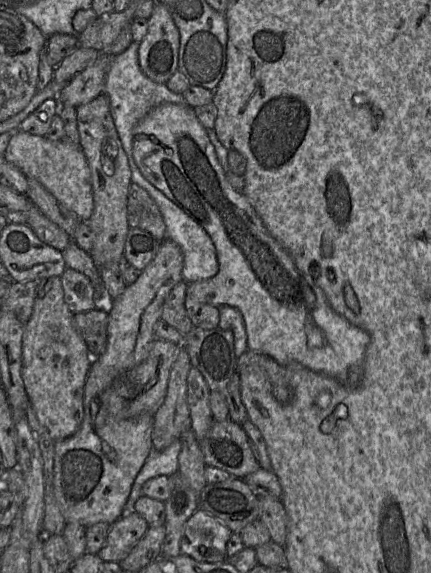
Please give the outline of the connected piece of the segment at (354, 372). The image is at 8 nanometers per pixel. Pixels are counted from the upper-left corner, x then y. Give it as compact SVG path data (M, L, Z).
M164 103L153 108L145 115L133 129L133 148L134 161L143 177L149 181L154 187L160 190L169 200L178 206L186 215L192 218L208 233L216 249L218 261L218 273L212 278L188 283L186 295L190 296L193 301L200 304L208 304L215 307L230 306L238 309L242 314L245 330L247 335L248 349L268 355L272 357L280 365L297 364L306 367L312 371L332 377L344 384L355 386L361 381L363 375L363 365L365 353L370 342L370 335L364 329L351 324L344 317L335 312L329 305L323 290L312 283L298 270L293 258L289 252L267 231L262 220L255 212L254 208L242 192L238 192L232 188L226 179L226 175L220 165L215 153L215 148L211 143L207 129L200 123L194 113L194 108L187 103L184 105L176 105Z

